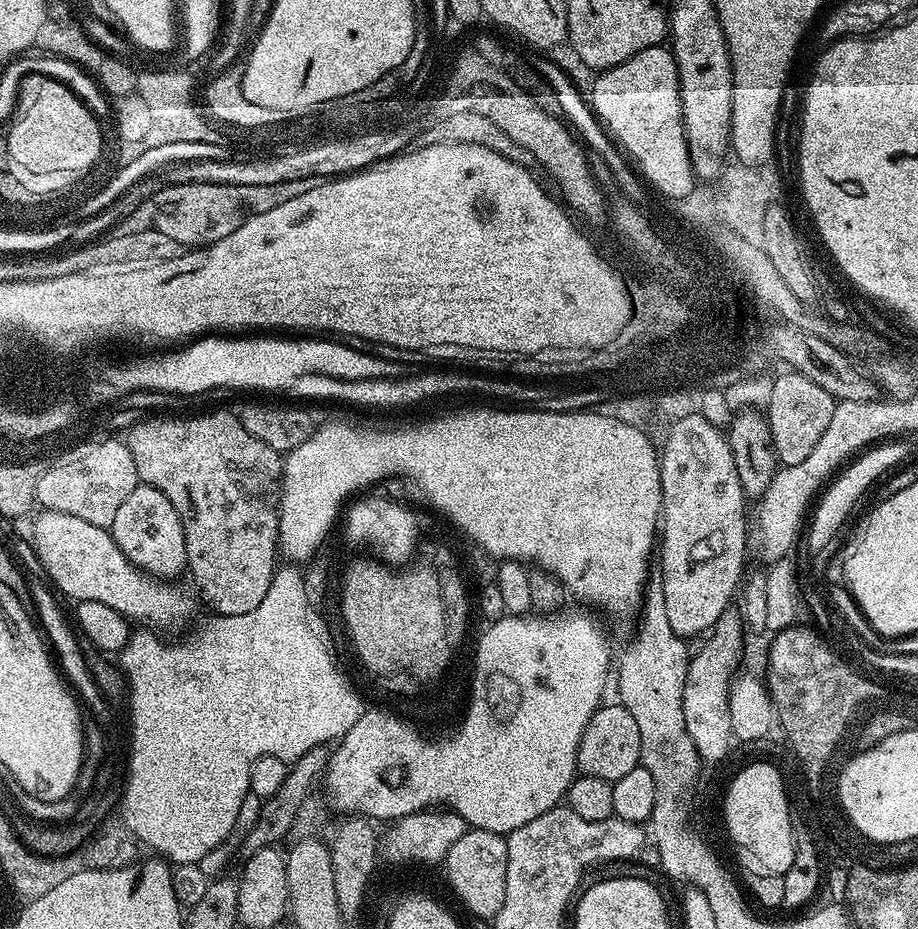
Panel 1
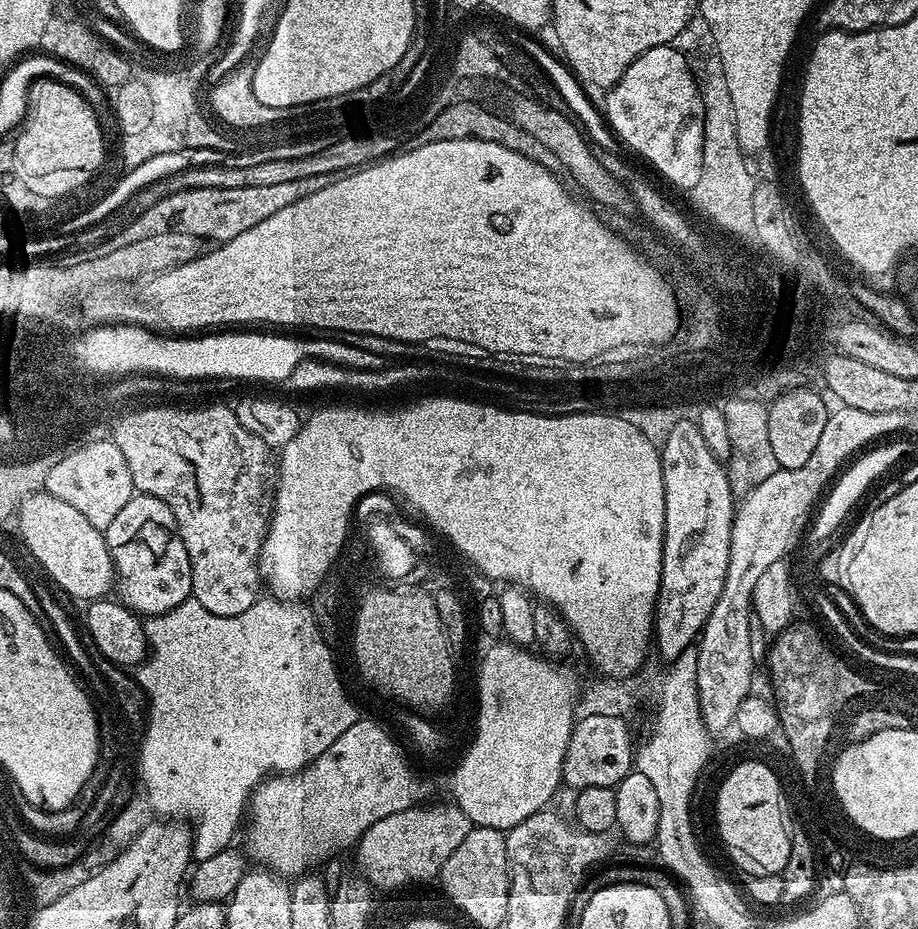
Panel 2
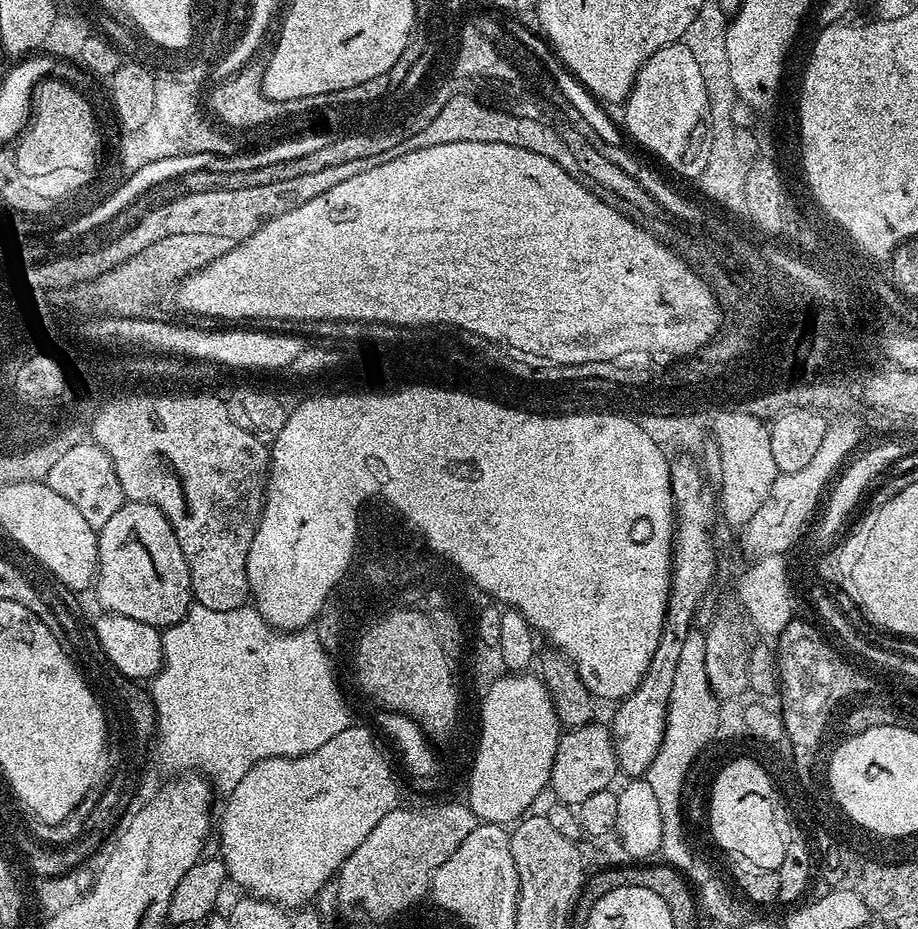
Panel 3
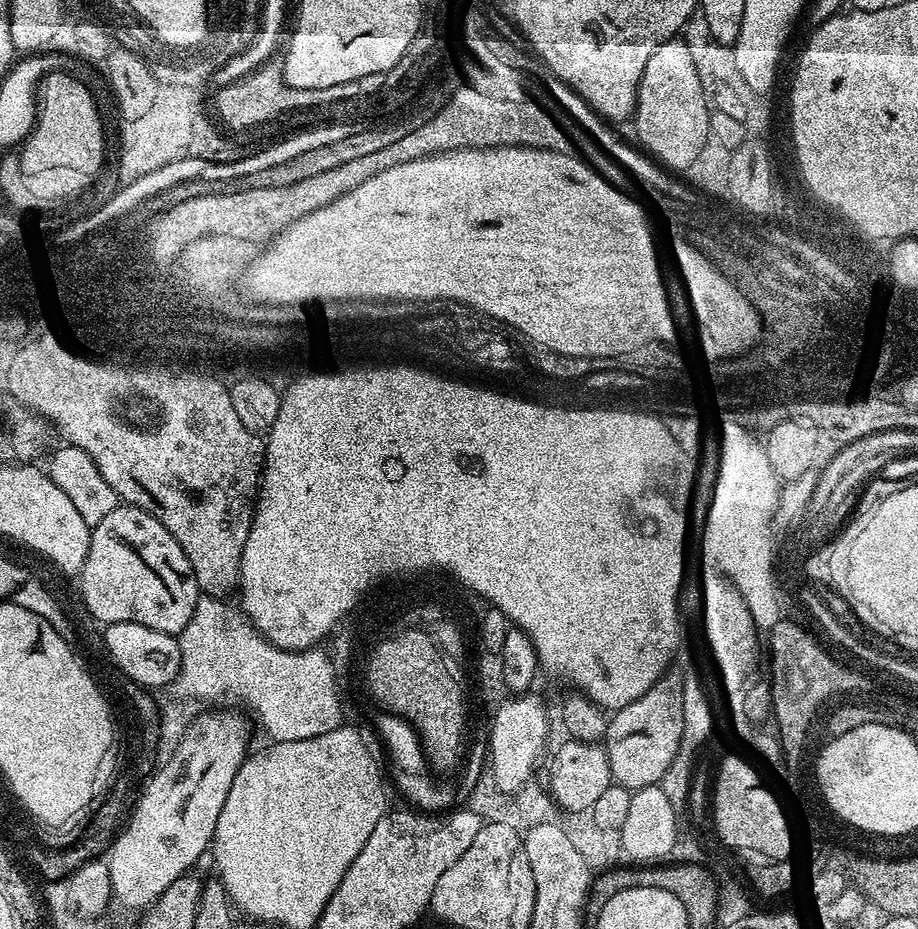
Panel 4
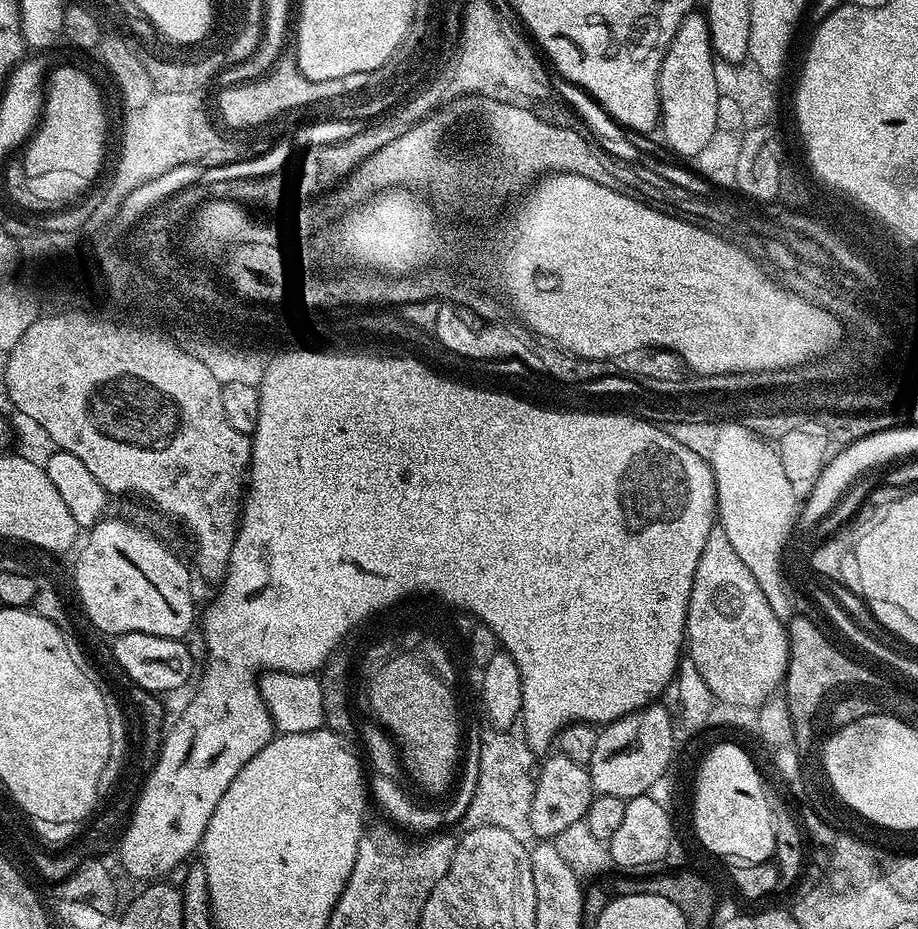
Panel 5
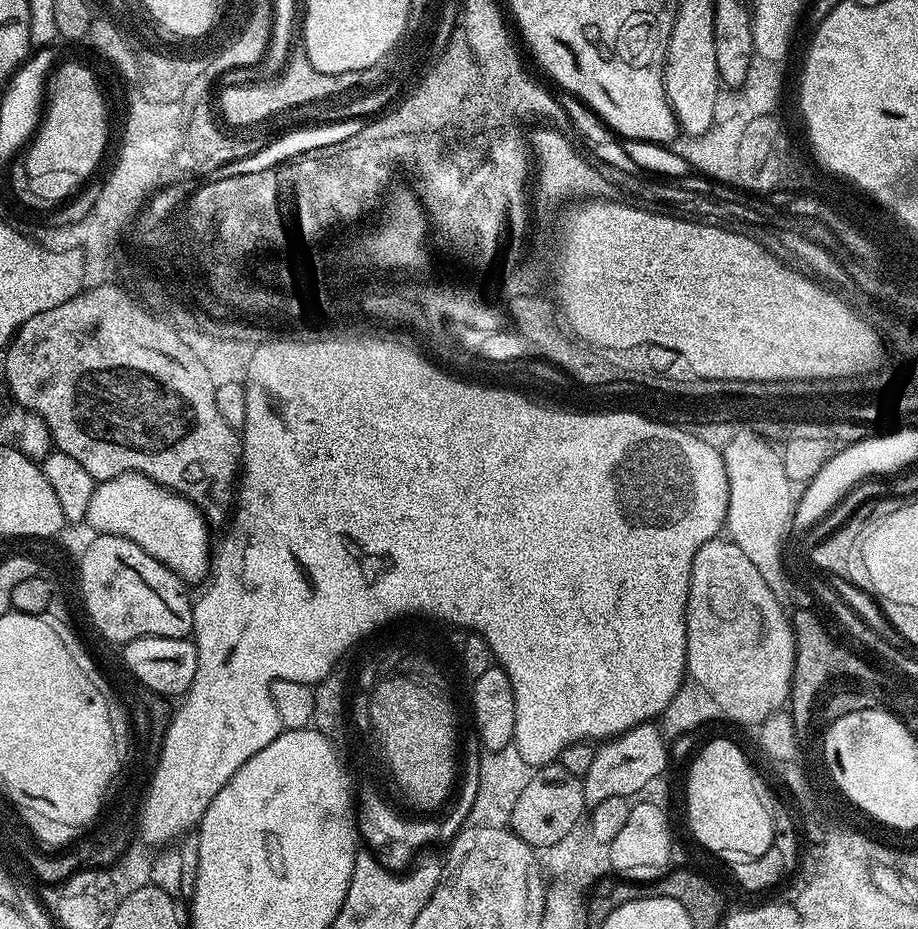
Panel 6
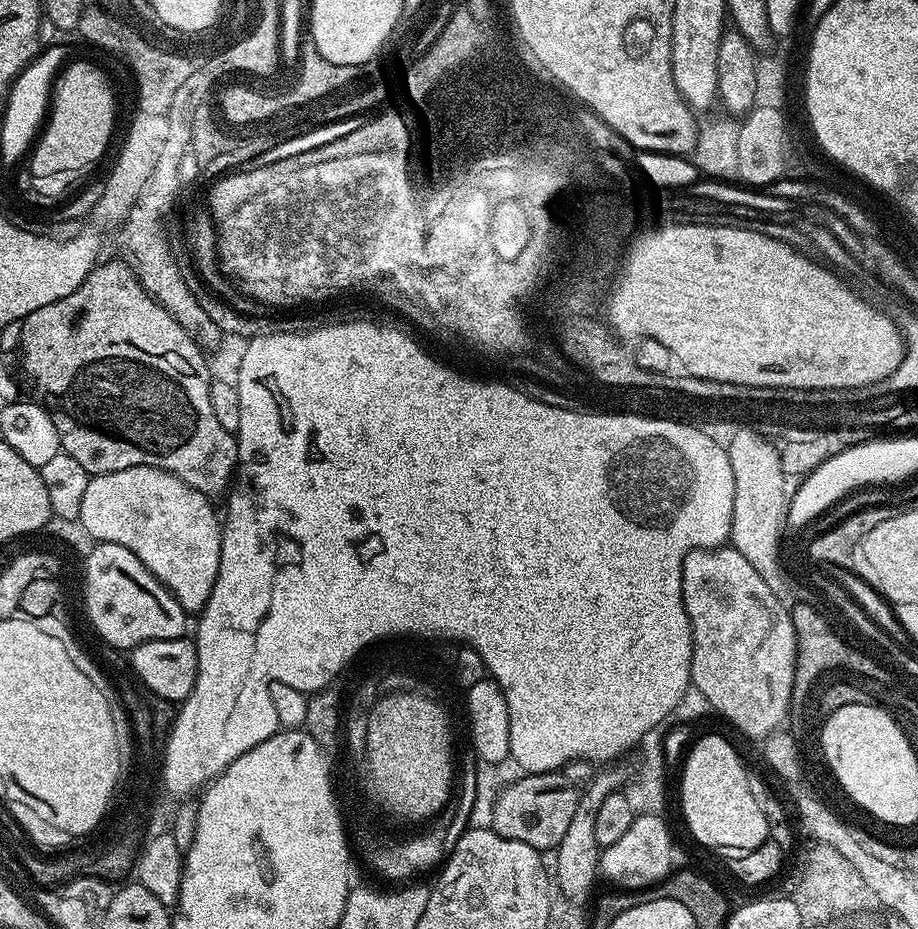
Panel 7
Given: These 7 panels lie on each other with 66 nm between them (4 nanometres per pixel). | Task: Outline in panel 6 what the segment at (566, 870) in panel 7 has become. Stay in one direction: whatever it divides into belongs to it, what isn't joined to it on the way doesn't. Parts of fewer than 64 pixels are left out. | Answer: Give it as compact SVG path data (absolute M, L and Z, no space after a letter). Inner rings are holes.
M652 722L634 726L596 748L594 762L590 762L590 770L586 770L582 778L584 803L591 809L598 806L598 802L606 802L606 798L611 796L635 797L643 790L646 782L661 775L665 771L663 768L669 764L669 745L665 733Z

